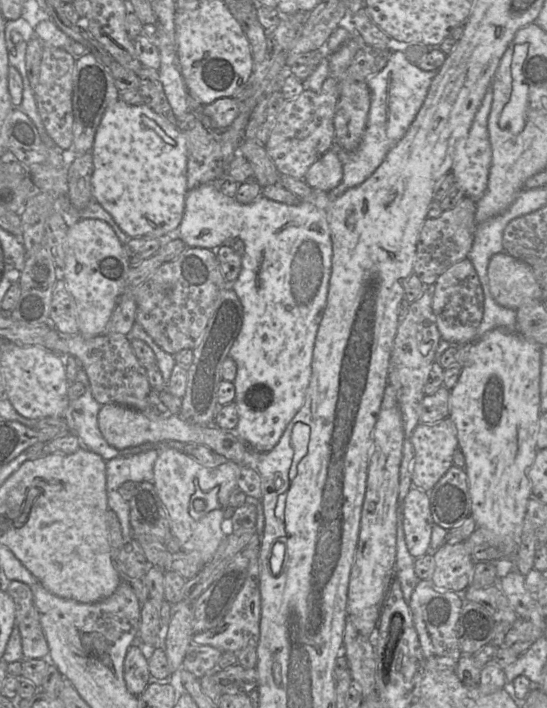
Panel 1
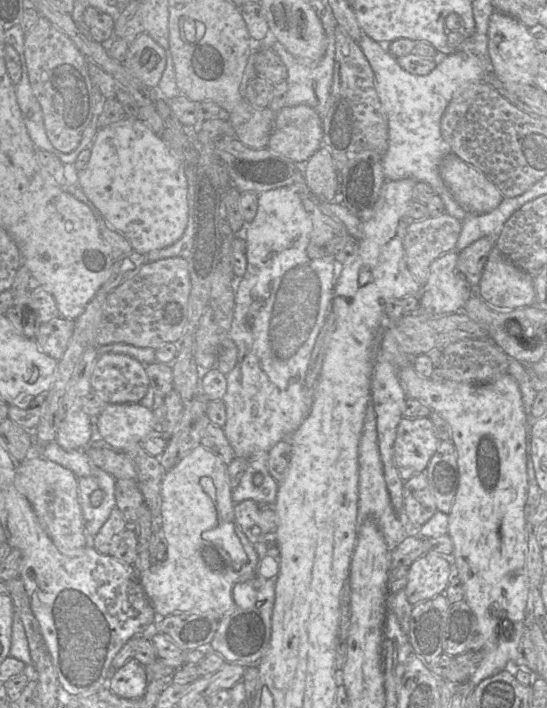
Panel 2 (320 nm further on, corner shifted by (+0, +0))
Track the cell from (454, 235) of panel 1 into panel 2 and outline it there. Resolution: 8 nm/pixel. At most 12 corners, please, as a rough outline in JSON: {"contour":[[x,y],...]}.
{"contour":[[447,213],[409,221],[407,266],[424,285],[430,265],[456,251],[462,222]]}

